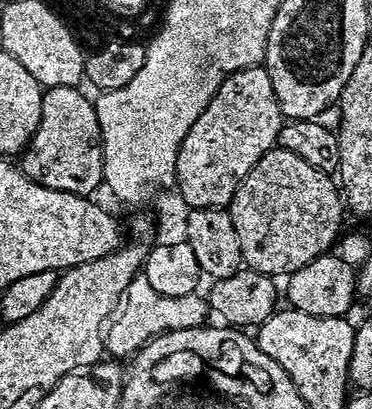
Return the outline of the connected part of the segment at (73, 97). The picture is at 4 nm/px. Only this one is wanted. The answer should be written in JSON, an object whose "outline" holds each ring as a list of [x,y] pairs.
{"outline":[[[49,86],[44,90],[42,96],[42,116],[40,117],[40,126],[36,129],[34,136],[29,140],[28,146],[18,158],[20,171],[23,172],[30,180],[34,180],[38,184],[42,184],[46,188],[54,188],[58,192],[70,192],[71,194],[83,194],[85,196],[95,195],[96,189],[101,189],[104,181],[104,147],[100,145],[100,125],[98,124],[98,116],[96,115],[96,103],[90,97],[87,98],[83,94],[83,89],[75,86]]]}

